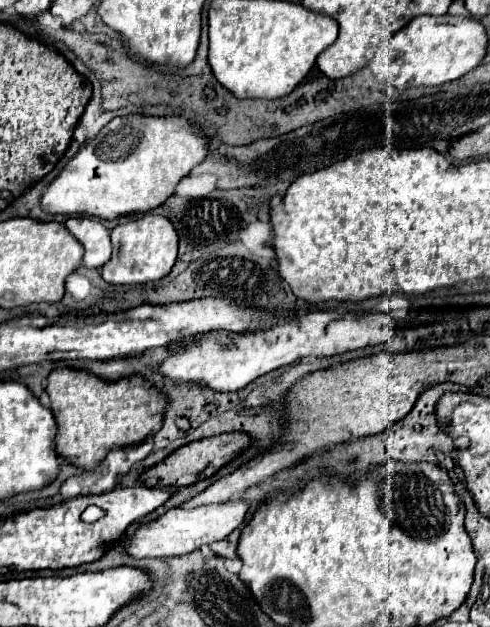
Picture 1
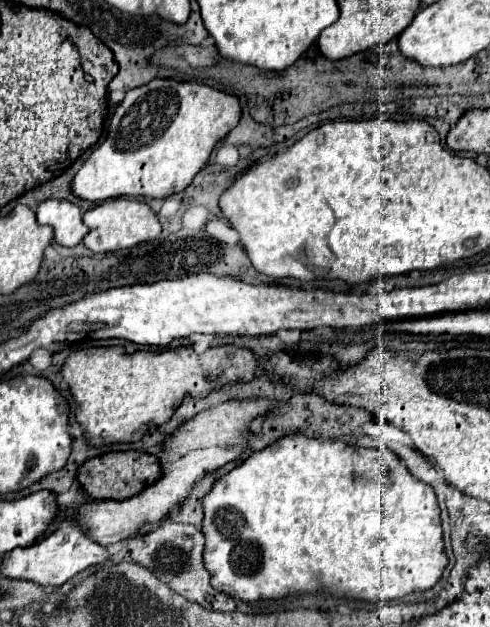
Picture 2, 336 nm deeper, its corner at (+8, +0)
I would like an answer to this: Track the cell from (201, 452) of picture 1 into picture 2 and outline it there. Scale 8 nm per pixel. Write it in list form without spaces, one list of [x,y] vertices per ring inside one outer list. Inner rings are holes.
[[[111,451],[99,457],[87,459],[77,469],[77,483],[83,489],[83,495],[99,501],[99,499],[127,499],[139,493],[143,487],[153,485],[161,477],[161,467],[155,455],[143,451]]]

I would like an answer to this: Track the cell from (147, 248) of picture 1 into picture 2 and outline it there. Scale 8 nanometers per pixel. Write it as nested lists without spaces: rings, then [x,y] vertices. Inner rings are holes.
[[[109,199],[101,205],[95,205],[89,211],[85,211],[83,223],[89,227],[89,233],[83,237],[83,243],[93,253],[127,249],[141,241],[157,239],[161,233],[161,225],[159,225],[159,219],[153,213],[153,209],[137,199]]]

